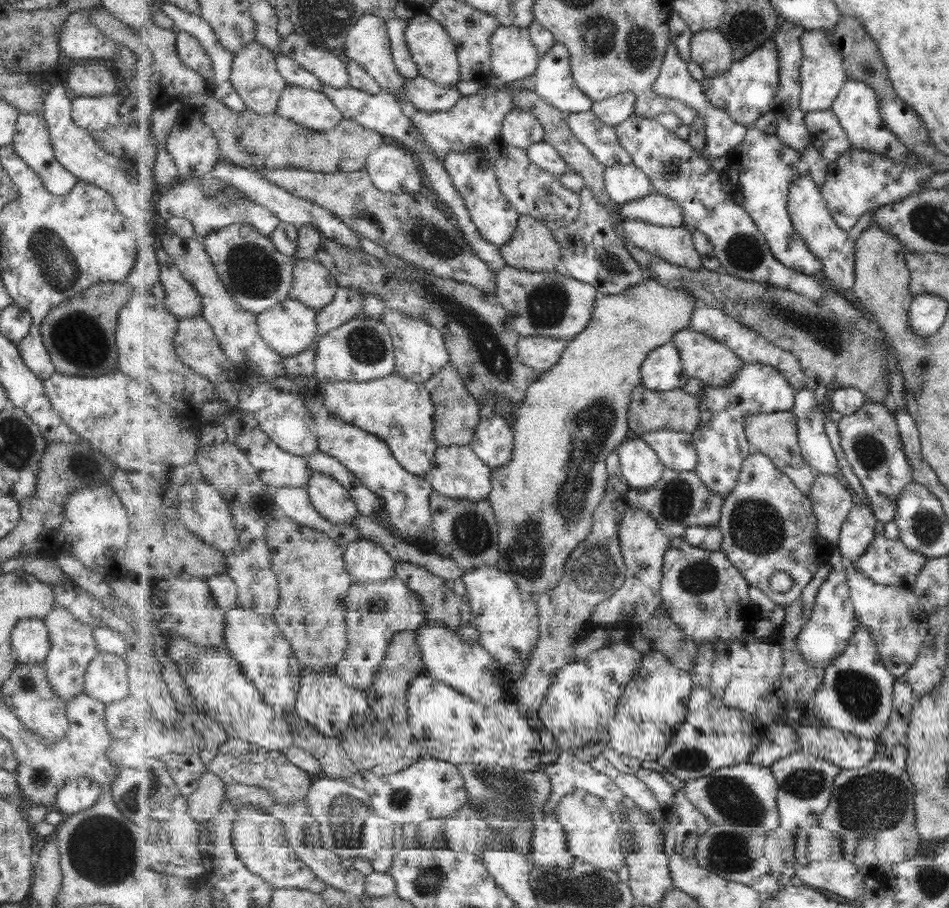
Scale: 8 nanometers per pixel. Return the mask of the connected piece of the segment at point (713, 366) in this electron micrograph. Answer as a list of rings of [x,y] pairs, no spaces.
[[[692,329],[677,332],[673,336],[672,344],[680,350],[685,372],[687,372],[691,380],[696,379],[701,384],[726,386],[726,384],[730,384],[736,378],[736,374],[742,370],[742,366],[745,363],[729,346],[721,344],[720,341],[715,341],[712,337]]]

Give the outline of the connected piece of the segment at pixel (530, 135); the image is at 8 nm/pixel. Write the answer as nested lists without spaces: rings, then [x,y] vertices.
[[[514,109],[505,117],[501,138],[511,146],[528,149],[544,140],[544,125],[532,111]]]

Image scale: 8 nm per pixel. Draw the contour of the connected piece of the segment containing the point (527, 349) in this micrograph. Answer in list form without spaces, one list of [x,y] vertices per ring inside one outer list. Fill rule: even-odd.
[[[527,336],[520,339],[518,352],[527,366],[542,374],[560,362],[567,346],[568,342],[559,338]]]

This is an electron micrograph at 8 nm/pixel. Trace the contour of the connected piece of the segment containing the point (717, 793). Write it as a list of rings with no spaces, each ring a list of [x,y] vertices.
[[[747,762],[723,767],[709,776],[683,783],[685,796],[713,825],[742,825],[763,832],[773,832],[780,828],[780,812],[777,808],[780,784],[771,767]]]

